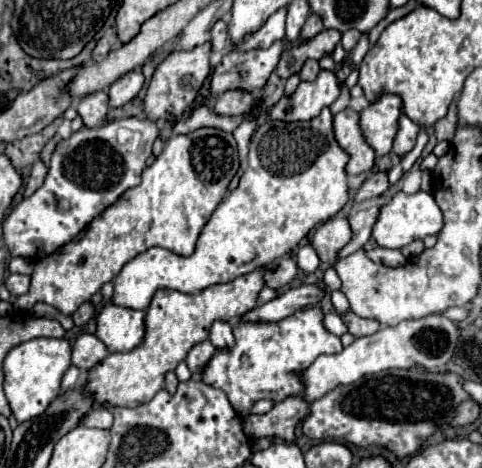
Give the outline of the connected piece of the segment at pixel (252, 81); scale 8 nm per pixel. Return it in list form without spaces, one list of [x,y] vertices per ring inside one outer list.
[[[275,41],[269,49],[241,51],[231,49],[215,65],[211,75],[211,95],[223,95],[225,91],[249,91],[259,93],[267,83],[269,75],[279,63],[285,49],[283,41]]]

